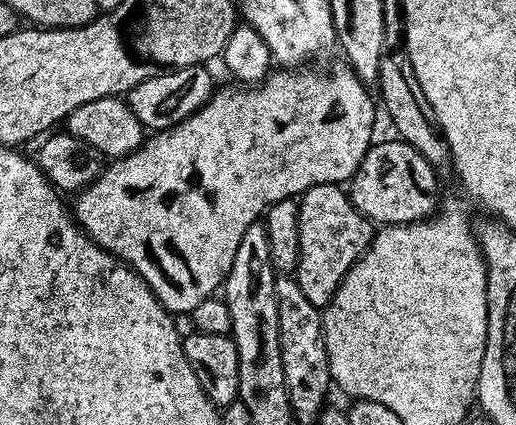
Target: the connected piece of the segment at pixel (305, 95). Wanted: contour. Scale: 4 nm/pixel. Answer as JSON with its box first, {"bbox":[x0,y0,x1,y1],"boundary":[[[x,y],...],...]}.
{"bbox":[73,66,377,314],"boundary":[[[300,66],[294,70],[275,70],[268,75],[266,80],[254,86],[235,86],[239,88],[220,87],[218,90],[212,92],[211,97],[208,98],[207,101],[204,102],[204,104],[189,118],[185,118],[180,124],[174,124],[172,128],[156,131],[154,135],[152,135],[155,137],[153,137],[152,140],[151,137],[144,139],[142,148],[138,148],[136,152],[131,152],[128,156],[120,156],[112,159],[110,163],[104,167],[101,175],[99,175],[89,187],[84,188],[82,192],[74,197],[75,204],[73,203],[73,215],[76,224],[79,225],[82,231],[87,233],[88,238],[90,238],[94,244],[101,246],[107,252],[113,253],[113,255],[119,260],[124,260],[125,263],[130,264],[131,269],[134,270],[134,272],[138,274],[139,277],[153,290],[155,297],[167,307],[168,312],[172,314],[190,314],[200,302],[212,299],[212,297],[222,289],[227,279],[227,275],[229,274],[229,270],[233,266],[233,258],[237,258],[237,246],[241,246],[241,238],[245,238],[245,230],[249,230],[249,226],[256,224],[271,205],[281,202],[282,200],[302,197],[304,192],[308,192],[310,188],[317,186],[318,184],[342,185],[344,182],[350,181],[351,177],[354,176],[355,171],[357,170],[357,166],[361,166],[361,158],[365,158],[367,149],[370,148],[373,143],[373,137],[371,137],[371,135],[375,132],[375,108],[377,112],[377,104],[376,101],[375,104],[371,101],[371,96],[367,93],[370,92],[368,85],[364,84],[363,81],[359,79],[359,76],[355,73],[354,69],[350,66],[342,67],[343,68],[335,68],[332,72],[325,73],[324,76],[319,72],[310,72],[310,70],[307,69],[310,67],[307,66]]]}

